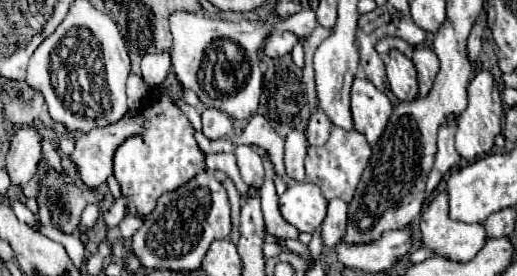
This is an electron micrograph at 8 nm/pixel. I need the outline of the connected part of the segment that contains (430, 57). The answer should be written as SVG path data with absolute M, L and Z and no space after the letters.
M416 46L416 48L414 48L412 62L414 62L416 70L418 70L420 96L426 96L426 92L432 88L432 84L434 84L434 78L436 78L436 74L438 74L440 60L438 60L438 56L436 56L436 54L434 54L430 48Z

